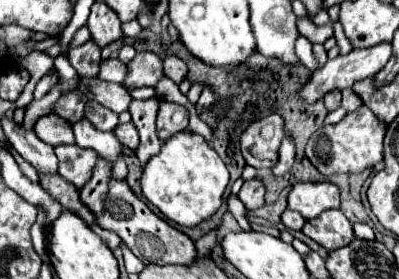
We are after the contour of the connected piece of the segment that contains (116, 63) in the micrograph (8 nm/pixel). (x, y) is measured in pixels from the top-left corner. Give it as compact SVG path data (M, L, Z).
M108 59L102 61L100 65L100 79L104 81L114 81L114 83L122 83L126 77L126 63L122 63L120 59Z

